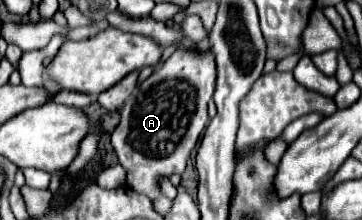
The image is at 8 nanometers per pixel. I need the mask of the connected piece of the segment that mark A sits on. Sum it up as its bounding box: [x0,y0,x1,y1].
[112,49,216,191]

